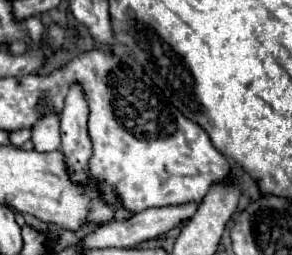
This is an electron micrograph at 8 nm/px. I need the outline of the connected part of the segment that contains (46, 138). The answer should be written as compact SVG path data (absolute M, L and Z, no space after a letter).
M47 92L41 94L41 100L37 104L37 112L39 112L39 120L33 126L33 136L31 136L35 150L39 150L39 152L57 150L61 146L59 114L55 110L51 110L51 100L49 100Z

